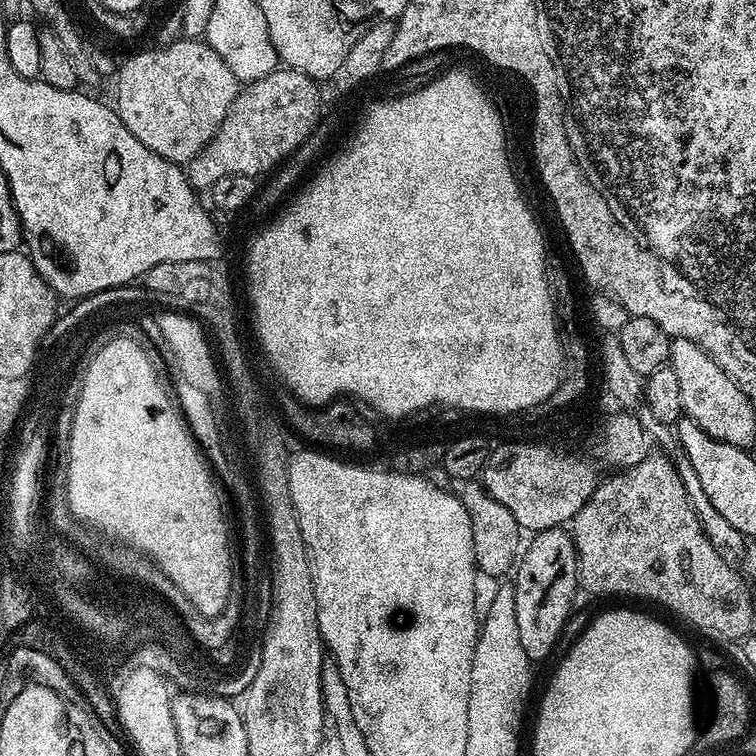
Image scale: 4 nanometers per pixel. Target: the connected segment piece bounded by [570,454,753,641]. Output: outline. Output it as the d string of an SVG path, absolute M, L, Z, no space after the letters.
M649 454L634 466L601 479L594 494L570 521L576 547L578 584L592 596L637 596L653 600L693 624L705 637L718 634L722 640L749 635L752 628L752 596L749 585L735 567L723 561L707 540L703 526L695 516L678 470L668 456Z

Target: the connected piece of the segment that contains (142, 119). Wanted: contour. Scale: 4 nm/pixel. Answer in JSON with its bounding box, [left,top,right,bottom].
[114,38,238,166]

